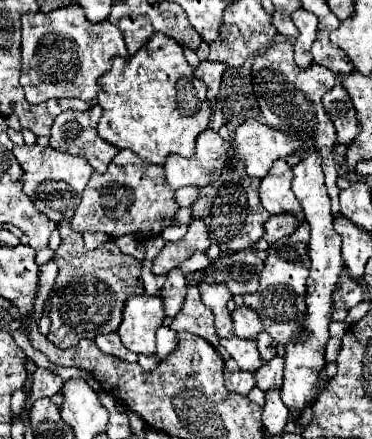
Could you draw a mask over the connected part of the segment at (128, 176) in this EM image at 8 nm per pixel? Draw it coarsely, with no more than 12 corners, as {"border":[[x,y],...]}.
{"border":[[119,150],[69,224],[151,238],[173,224],[163,166]]}

